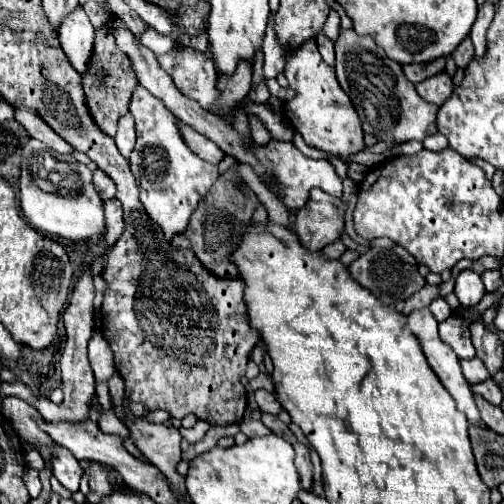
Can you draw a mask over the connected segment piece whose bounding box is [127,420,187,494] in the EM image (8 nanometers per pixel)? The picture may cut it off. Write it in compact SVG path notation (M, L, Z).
M137 420L137 422L129 424L127 428L131 430L133 444L145 454L145 458L153 466L157 466L163 472L163 476L169 480L171 490L175 494L185 494L187 492L187 488L185 488L185 476L181 476L177 472L177 464L181 462L181 446L179 446L181 444L181 434L179 434L179 430L173 428L173 426L169 428L165 424L153 424L153 422L147 422L147 420Z

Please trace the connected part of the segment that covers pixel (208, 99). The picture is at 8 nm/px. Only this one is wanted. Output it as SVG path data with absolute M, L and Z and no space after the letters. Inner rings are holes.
M193 48L181 50L181 62L177 62L177 70L173 70L173 82L187 98L199 102L205 110L221 98L213 62Z

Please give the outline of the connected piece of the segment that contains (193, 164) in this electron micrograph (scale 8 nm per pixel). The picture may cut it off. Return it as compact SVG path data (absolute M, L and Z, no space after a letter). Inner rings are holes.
M137 86L133 90L129 112L135 118L137 130L137 144L133 154L129 156L129 164L141 188L139 198L147 214L163 228L165 236L173 238L175 234L185 232L185 226L189 224L193 210L219 178L217 166L213 168L209 162L201 160L185 144L185 140L181 138L181 130L177 130L179 124L175 114L147 88Z

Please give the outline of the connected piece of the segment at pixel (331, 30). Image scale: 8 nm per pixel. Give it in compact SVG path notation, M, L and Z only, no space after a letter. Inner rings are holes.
M331 10L329 12L329 18L327 18L327 22L325 22L325 32L327 32L327 36L331 38L331 40L335 40L337 38L337 34L339 34L339 14L335 12L335 10Z

